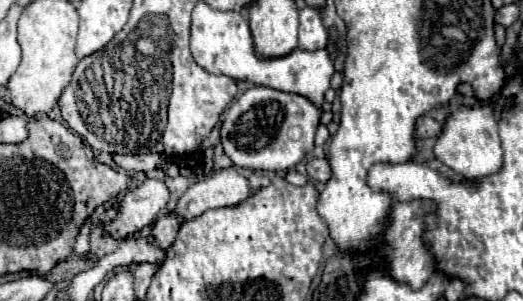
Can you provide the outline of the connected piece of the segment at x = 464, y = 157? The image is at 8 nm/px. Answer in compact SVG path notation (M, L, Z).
M481 103L481 107L461 107L451 117L447 117L443 133L439 135L433 151L441 163L465 179L475 181L497 173L503 167L503 151L497 133L497 121L489 103Z

